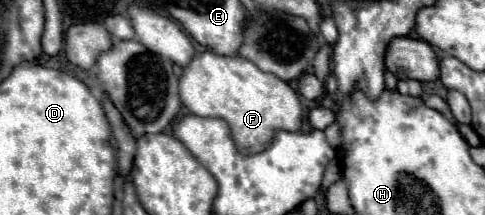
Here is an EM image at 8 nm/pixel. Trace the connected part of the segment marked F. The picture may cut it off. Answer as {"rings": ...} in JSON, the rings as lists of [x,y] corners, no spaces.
{"rings":[[[209,50],[195,54],[179,76],[181,102],[195,116],[223,118],[229,122],[235,144],[243,154],[263,152],[275,130],[301,130],[303,106],[295,90],[271,72],[261,72],[241,56],[219,56]]]}

